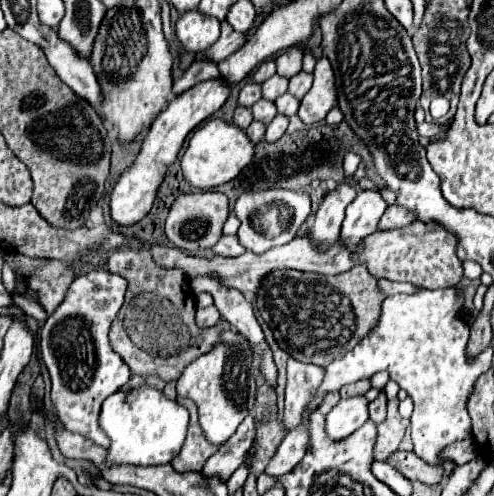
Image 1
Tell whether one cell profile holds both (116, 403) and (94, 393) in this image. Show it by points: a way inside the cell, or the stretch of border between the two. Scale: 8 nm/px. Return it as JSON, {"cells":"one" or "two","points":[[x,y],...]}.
{"cells":"two","points":[[106,449],[109,447],[110,440],[101,430],[98,423],[100,409],[102,403],[111,394],[115,394],[115,392],[123,389]]}

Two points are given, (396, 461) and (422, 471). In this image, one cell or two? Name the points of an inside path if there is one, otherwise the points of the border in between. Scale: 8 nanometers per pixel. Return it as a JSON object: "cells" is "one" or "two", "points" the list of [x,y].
{"cells":"one","points":[[411,472]]}

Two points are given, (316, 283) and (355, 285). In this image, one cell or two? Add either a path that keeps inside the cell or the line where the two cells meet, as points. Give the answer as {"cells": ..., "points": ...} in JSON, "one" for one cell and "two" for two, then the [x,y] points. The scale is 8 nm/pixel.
{"cells":"one","points":[[335,289]]}

